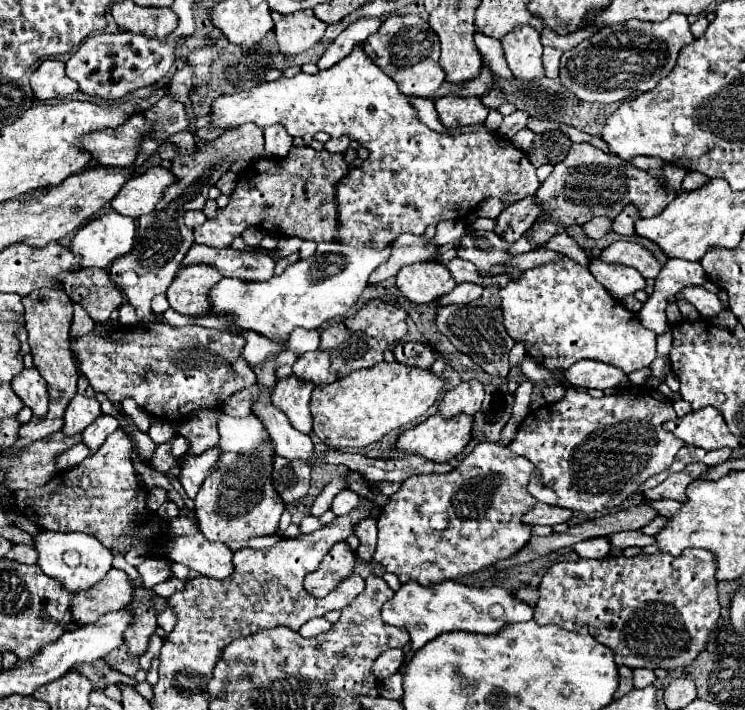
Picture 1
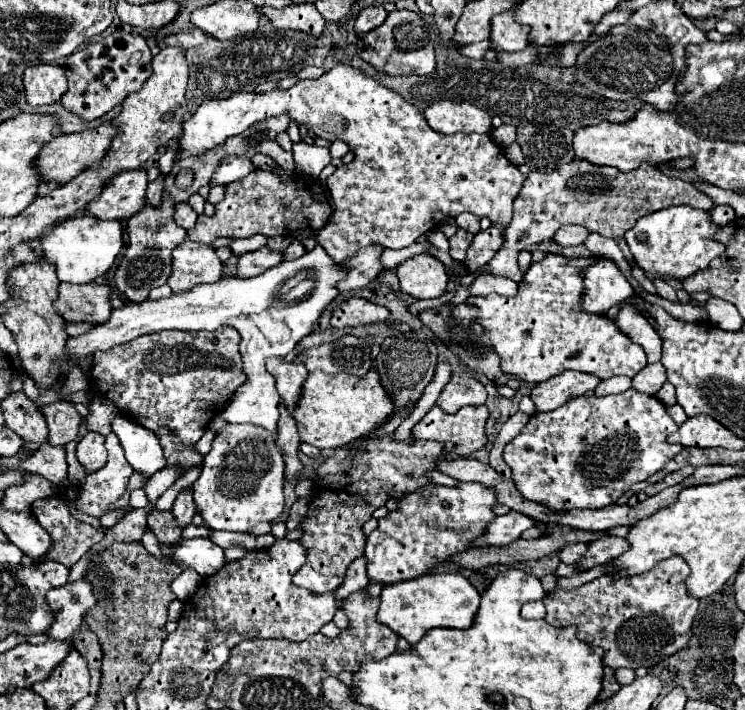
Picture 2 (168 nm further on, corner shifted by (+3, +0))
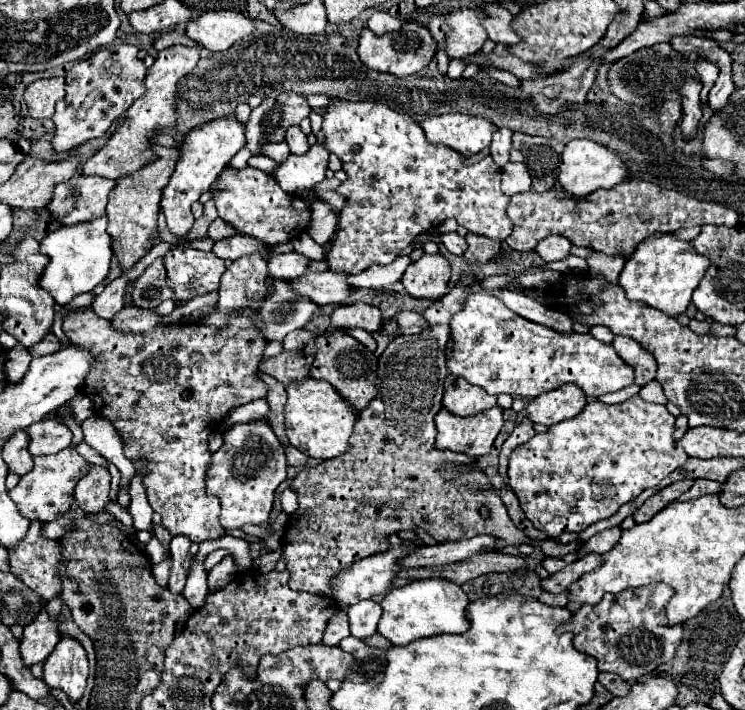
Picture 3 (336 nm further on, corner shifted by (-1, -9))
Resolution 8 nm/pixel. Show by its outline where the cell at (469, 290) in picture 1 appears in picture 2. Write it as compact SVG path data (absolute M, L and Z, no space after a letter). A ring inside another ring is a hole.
M482 273L474 279L474 283L468 285L470 295L488 295L488 293L500 293L500 295L514 295L516 293L516 281L510 281L506 277L496 277L490 273Z

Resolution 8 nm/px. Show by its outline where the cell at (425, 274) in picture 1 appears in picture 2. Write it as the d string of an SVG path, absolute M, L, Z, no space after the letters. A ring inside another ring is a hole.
M416 255L396 267L400 289L414 299L440 297L448 287L446 267L432 255Z

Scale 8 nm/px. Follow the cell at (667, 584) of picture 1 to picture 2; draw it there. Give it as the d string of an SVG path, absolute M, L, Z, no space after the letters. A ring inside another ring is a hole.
M672 557L666 561L660 561L654 569L642 575L602 575L590 583L584 583L572 591L564 591L556 587L556 591L546 593L544 607L546 607L546 621L554 627L564 625L576 625L578 627L578 639L588 645L598 645L604 649L604 665L612 669L628 667L654 667L664 657L670 657L682 649L686 649L692 633L694 617L698 615L700 599L690 597L686 589L686 575L690 575L690 567L682 557Z

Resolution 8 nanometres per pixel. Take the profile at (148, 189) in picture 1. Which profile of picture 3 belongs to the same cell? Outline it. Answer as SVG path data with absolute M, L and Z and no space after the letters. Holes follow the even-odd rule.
M76 174L54 188L46 210L60 224L78 224L106 216L108 192L114 184L108 178Z

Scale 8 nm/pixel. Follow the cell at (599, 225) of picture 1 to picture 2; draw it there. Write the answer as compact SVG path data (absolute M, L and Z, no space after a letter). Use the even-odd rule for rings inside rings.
M564 225L556 231L554 241L568 247L568 245L582 245L586 241L586 237L590 235L590 231L582 225Z

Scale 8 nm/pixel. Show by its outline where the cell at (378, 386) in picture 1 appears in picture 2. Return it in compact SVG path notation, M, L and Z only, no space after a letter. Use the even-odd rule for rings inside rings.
M370 369L370 373L364 377L350 373L338 373L330 377L324 371L314 371L304 383L302 399L298 401L294 419L304 443L310 443L318 449L338 449L354 439L360 439L362 435L372 433L394 411L394 399L386 393L386 389L382 389L376 369Z

